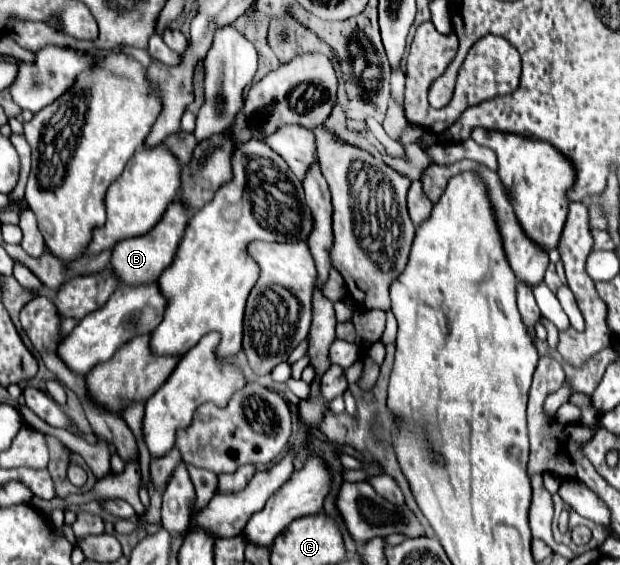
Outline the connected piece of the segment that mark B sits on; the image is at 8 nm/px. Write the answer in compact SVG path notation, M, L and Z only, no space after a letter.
M174 199L174 203L168 205L166 213L162 215L162 219L156 223L154 229L150 229L146 235L120 241L114 247L110 261L110 267L114 269L116 277L126 285L156 281L162 275L162 269L166 269L174 259L174 253L182 241L182 233L186 231L188 219L190 219L190 207L182 199Z

